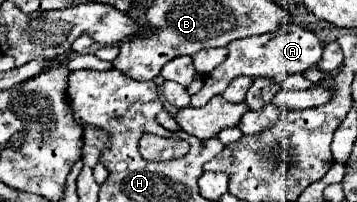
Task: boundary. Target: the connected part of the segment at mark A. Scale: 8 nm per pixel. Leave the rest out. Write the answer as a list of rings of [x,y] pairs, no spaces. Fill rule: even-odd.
[[[288,24],[288,26],[280,26],[278,32],[274,34],[264,34],[264,36],[248,36],[248,38],[240,38],[238,42],[230,42],[228,48],[228,56],[226,60],[216,66],[210,74],[206,74],[202,78],[204,86],[198,94],[192,96],[190,106],[200,108],[204,104],[208,104],[208,100],[216,94],[222,94],[226,90],[226,86],[230,84],[230,80],[234,80],[236,76],[266,76],[266,78],[274,78],[278,74],[296,74],[296,72],[304,72],[310,66],[318,64],[322,58],[322,42],[308,30],[296,26],[296,24]]]

